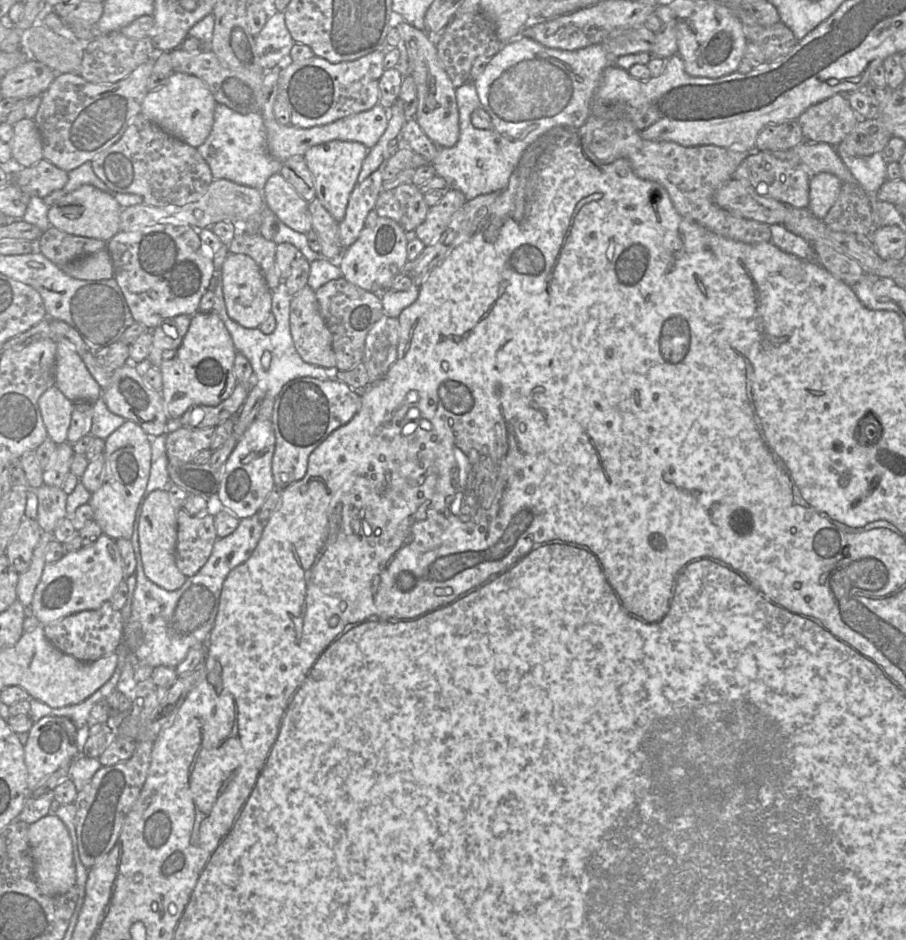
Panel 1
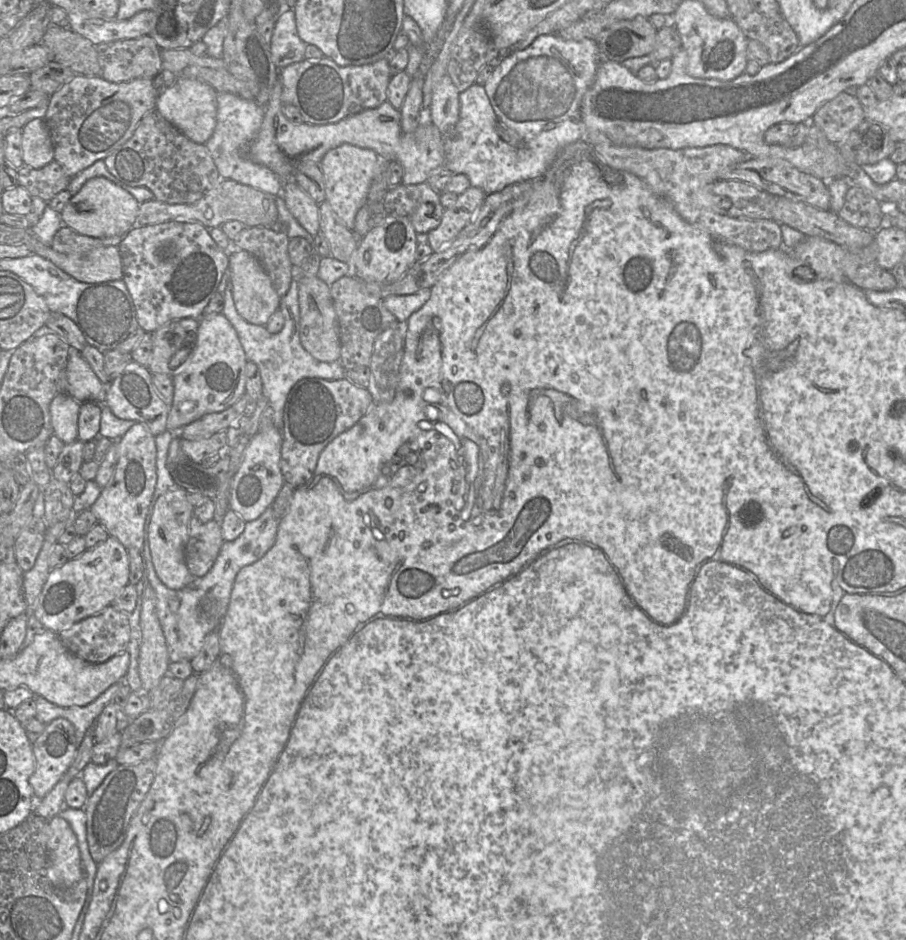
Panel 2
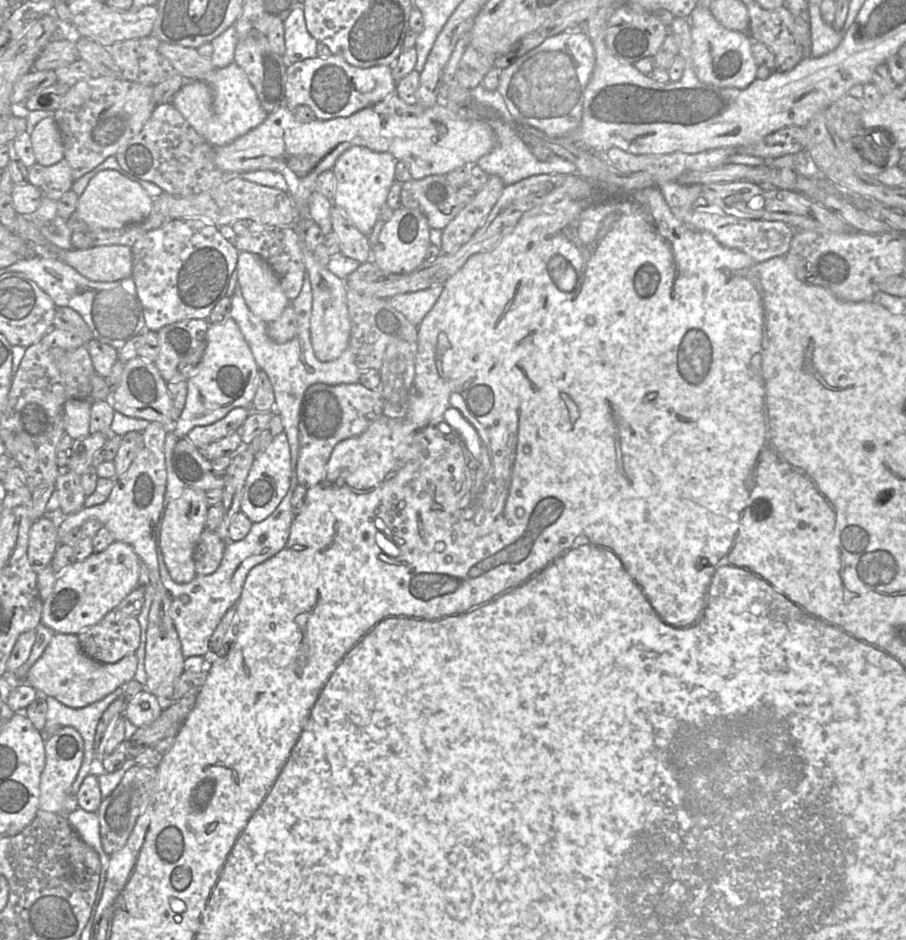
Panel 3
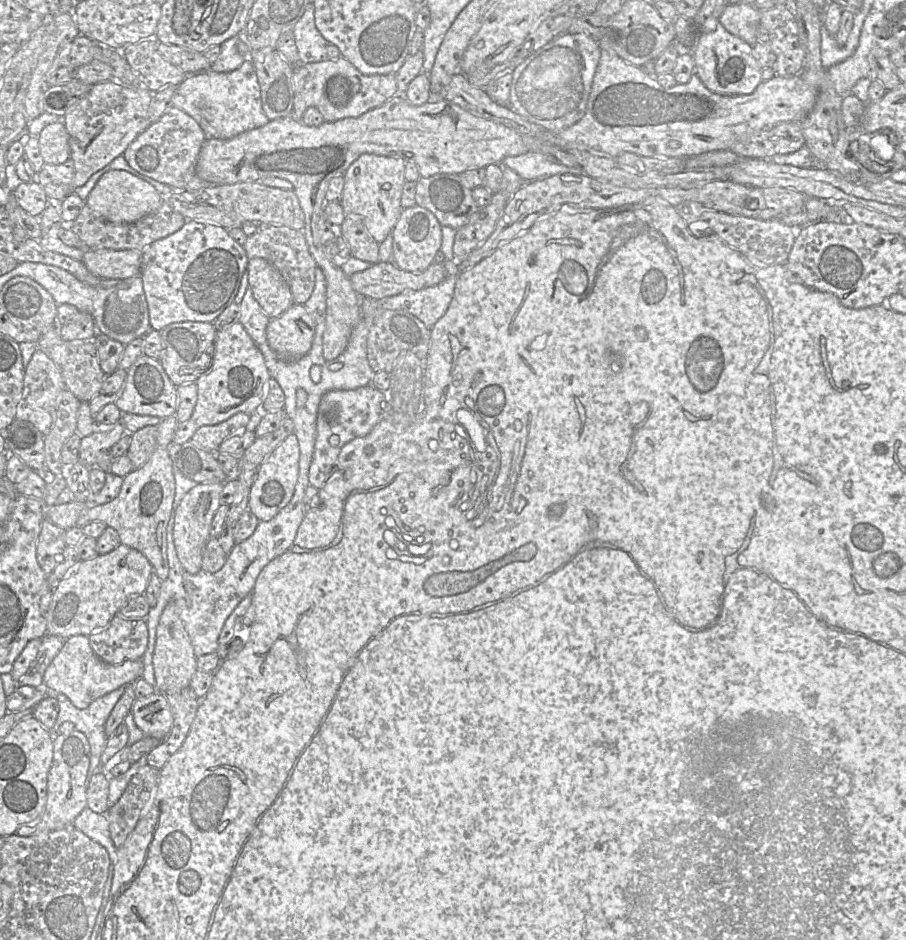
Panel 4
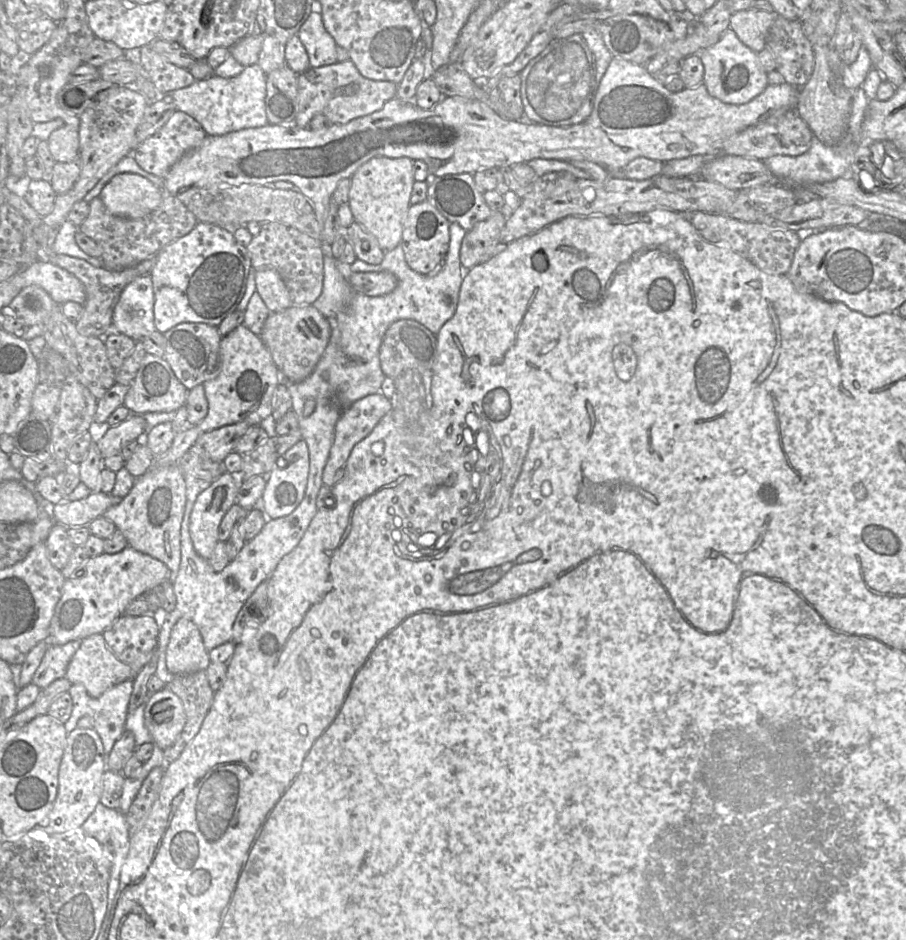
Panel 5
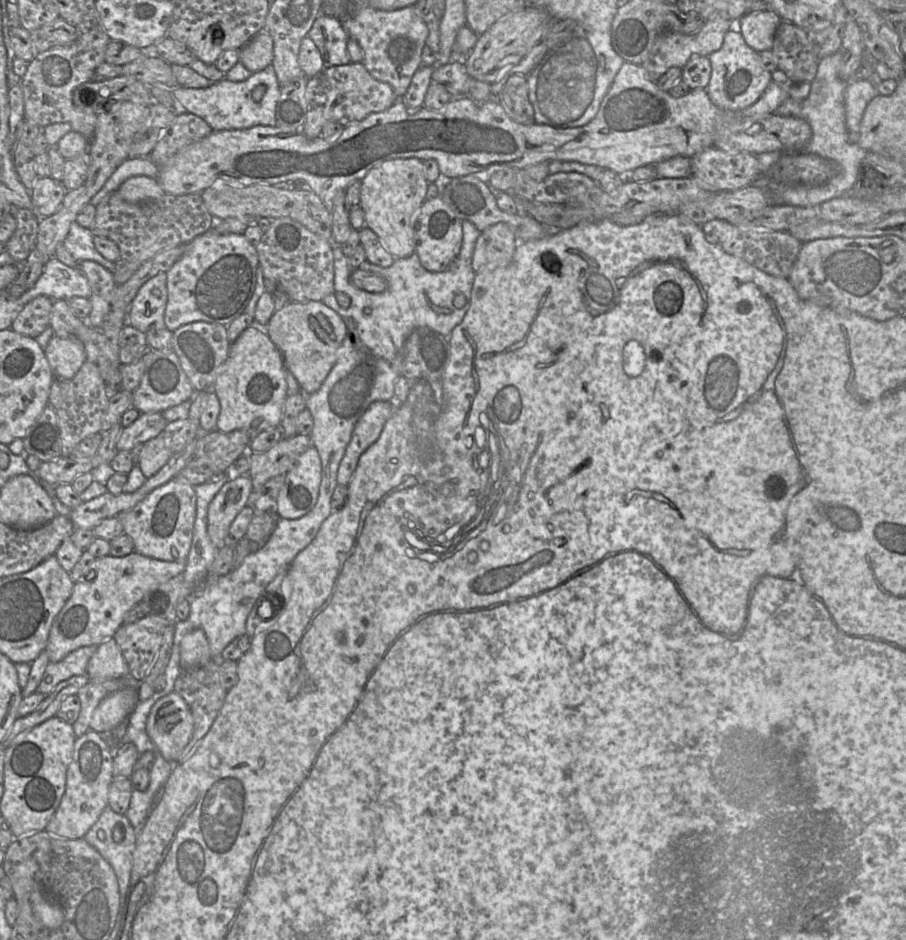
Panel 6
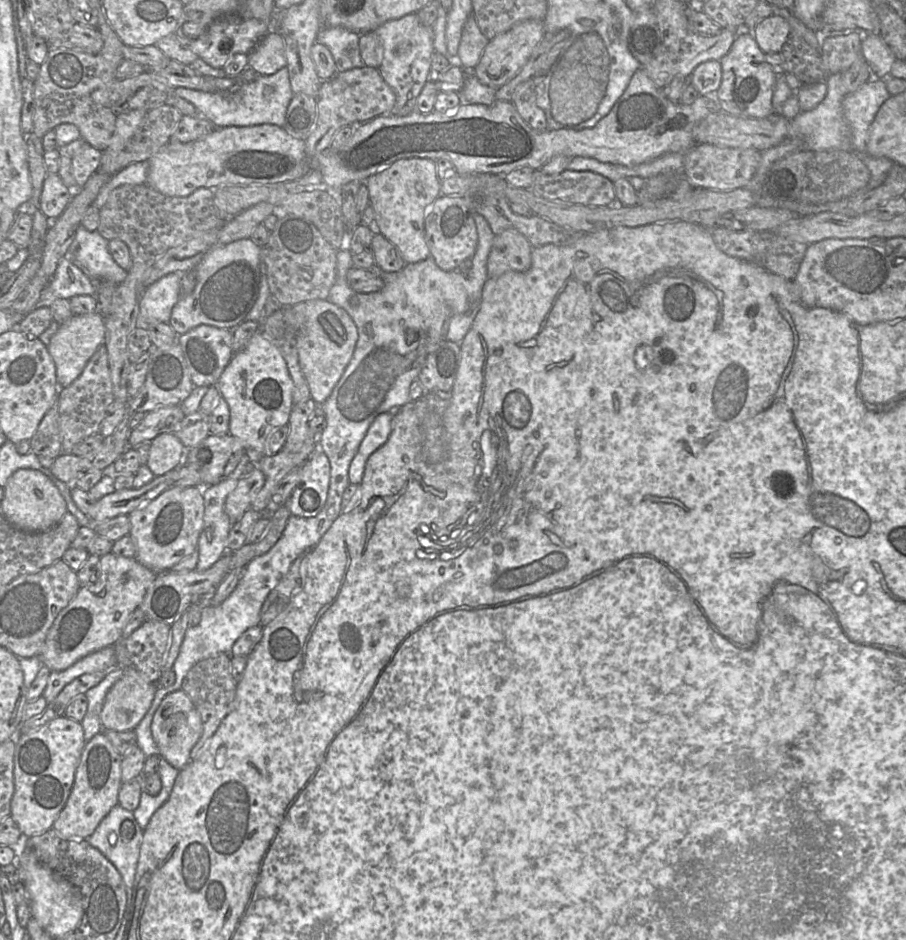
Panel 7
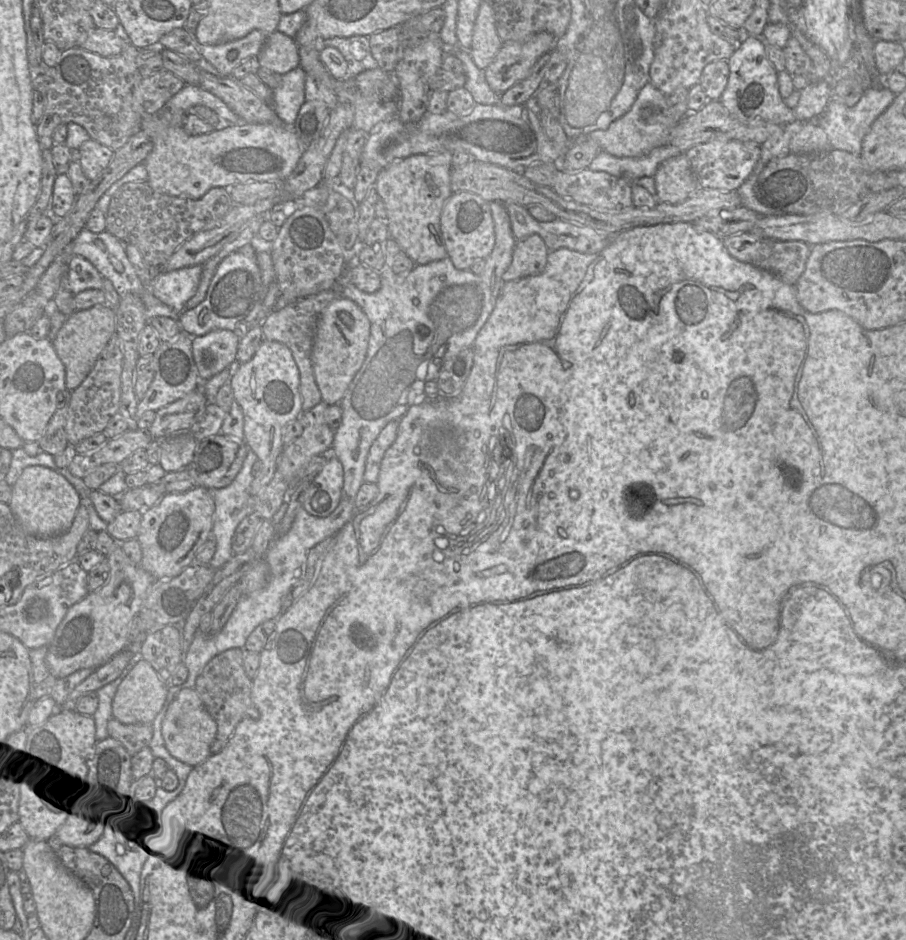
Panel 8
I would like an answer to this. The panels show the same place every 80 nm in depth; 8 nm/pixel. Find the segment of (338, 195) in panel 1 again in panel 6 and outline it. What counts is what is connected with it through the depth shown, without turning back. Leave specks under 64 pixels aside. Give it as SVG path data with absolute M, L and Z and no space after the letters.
M418 158L385 161L370 170L360 184L359 206L364 212L365 226L379 237L395 259L414 254L417 245L417 218L426 201L429 185L423 161Z

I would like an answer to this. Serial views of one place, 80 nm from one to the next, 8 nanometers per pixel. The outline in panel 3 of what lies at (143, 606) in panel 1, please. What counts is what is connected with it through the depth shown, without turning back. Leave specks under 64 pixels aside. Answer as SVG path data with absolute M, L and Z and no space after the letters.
M297 479L295 489L293 498L290 488L288 494L269 517L253 523L245 538L225 545L222 561L214 573L196 575L188 583L177 583L172 580L165 562L160 558L161 583L166 592L161 601L161 615L162 618L169 620L171 625L173 621L185 658L206 654L211 635L227 611L234 607L240 598L250 570L274 557L286 546L294 518L306 495L306 487L297 483Z

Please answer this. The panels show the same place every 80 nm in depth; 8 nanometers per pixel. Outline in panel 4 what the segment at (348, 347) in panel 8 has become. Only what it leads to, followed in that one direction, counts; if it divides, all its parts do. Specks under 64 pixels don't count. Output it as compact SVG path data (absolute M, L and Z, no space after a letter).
M293 303L276 318L269 319L266 338L270 348L284 361L295 361L311 348L315 322L304 305Z

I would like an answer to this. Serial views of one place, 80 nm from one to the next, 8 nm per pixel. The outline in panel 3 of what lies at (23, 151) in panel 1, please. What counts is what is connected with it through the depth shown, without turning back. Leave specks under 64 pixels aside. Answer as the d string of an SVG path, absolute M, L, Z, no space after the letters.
M54 118L42 119L30 136L37 164L51 166L64 159L62 135Z

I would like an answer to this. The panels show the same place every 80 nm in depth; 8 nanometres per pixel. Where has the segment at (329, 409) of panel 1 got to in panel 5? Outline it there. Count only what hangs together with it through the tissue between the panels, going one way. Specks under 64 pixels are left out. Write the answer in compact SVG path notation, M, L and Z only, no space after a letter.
M380 392L367 395L355 401L350 407L342 412L335 425L333 443L322 473L322 482L325 486L332 487L343 478L346 462L353 447L367 437L381 419L391 411L393 411L392 404L384 394Z

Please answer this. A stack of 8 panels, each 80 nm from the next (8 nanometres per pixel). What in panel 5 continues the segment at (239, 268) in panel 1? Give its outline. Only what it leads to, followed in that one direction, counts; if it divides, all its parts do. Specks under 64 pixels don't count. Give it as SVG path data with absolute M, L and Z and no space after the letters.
M273 269L256 271L255 286L270 313L282 311L294 304L284 281Z

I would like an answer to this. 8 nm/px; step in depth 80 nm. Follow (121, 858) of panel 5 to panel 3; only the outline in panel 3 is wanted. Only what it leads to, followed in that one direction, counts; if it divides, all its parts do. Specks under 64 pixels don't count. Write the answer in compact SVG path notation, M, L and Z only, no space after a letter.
M77 808L76 810L67 814L66 818L71 827L80 836L80 838L100 855L104 877L104 872L109 856L107 856L102 849L97 814L94 812L85 811L81 808Z

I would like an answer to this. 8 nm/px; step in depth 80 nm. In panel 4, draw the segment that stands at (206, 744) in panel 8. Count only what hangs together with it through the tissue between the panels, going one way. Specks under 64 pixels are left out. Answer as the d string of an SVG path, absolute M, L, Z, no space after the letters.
M155 692L136 699L131 713L134 722L146 736L164 740L173 726L173 713L164 694Z

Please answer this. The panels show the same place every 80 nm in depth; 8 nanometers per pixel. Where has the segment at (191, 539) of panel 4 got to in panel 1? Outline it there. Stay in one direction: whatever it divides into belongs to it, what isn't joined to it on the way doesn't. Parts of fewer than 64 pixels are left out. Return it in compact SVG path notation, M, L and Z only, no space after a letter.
M156 490L142 502L137 521L137 534L142 566L146 577L167 591L179 589L187 580L176 565L177 509L171 503L169 492Z

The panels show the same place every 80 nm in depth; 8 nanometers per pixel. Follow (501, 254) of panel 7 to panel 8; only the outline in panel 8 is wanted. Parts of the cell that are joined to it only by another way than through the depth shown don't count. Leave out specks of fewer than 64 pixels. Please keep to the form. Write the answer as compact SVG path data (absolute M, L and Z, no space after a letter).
M537 234L517 241L511 264L502 276L503 281L511 282L540 274L546 266L549 252L544 241Z

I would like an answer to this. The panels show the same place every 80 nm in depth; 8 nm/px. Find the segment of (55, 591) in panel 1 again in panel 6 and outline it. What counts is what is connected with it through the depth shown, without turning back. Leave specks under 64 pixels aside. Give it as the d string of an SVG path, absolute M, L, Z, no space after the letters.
M136 551L122 557L96 558L91 563L91 570L96 572L94 579L75 582L70 597L53 620L44 649L49 661L58 662L80 647L98 646L113 638L124 615L142 601L148 590L181 575L185 567L185 562L161 561Z

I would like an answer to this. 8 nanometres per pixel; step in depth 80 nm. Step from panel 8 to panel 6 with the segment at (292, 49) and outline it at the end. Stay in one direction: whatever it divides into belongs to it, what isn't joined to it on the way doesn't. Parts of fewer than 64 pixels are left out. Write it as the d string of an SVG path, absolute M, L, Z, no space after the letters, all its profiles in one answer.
M261 32L239 49L239 61L252 73L271 66L273 61L273 39Z

